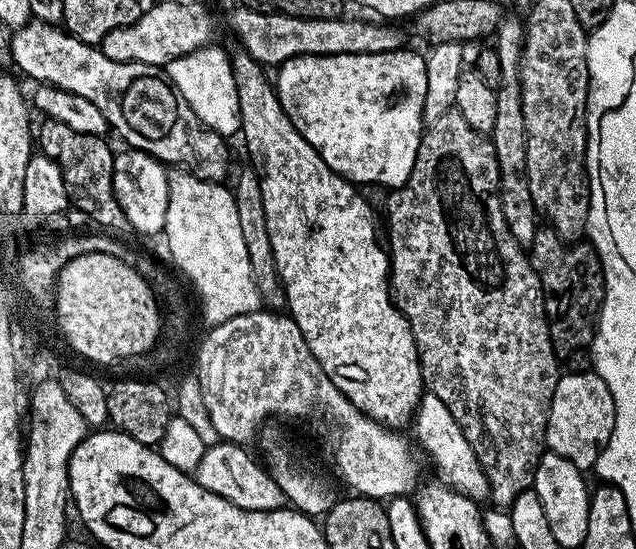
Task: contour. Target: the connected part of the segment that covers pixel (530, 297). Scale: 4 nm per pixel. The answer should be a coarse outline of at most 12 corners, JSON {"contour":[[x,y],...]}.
{"contour":[[451,109],[386,199],[425,390],[502,509],[534,486],[560,356],[487,136]]}

